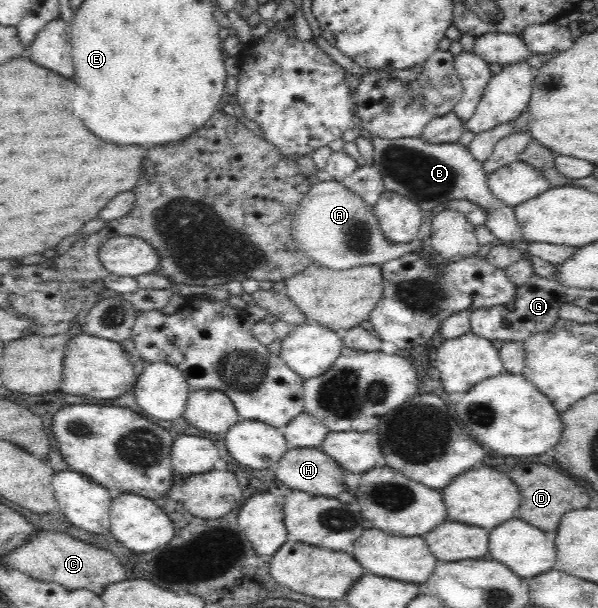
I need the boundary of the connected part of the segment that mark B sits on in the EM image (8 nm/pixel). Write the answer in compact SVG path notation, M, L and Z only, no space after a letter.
M373 137L373 166L382 174L385 189L396 192L414 202L425 213L450 200L468 200L484 210L484 226L492 232L496 241L524 248L527 245L520 225L515 218L514 207L496 199L488 187L488 176L483 163L473 153L459 144L428 144L422 138L405 137L384 139Z

